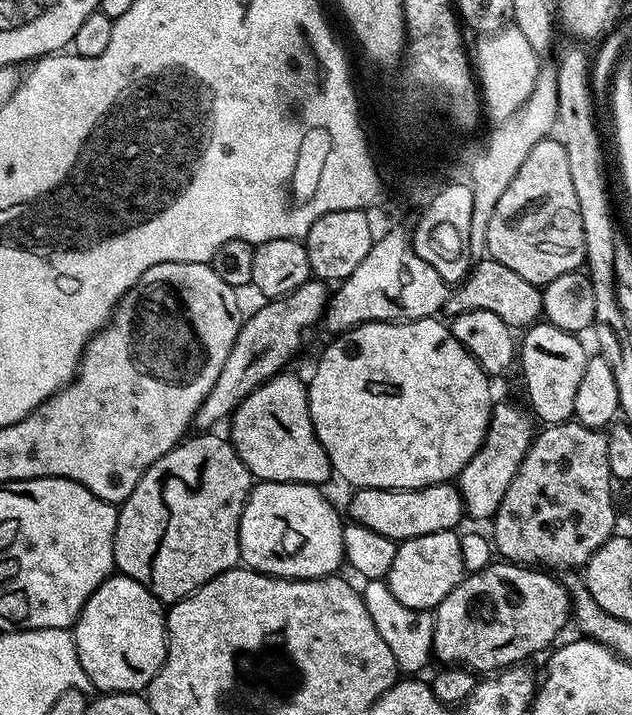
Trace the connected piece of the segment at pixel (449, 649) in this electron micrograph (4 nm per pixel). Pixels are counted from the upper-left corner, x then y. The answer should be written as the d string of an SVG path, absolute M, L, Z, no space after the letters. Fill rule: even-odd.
M491 562L484 569L477 572L468 572L458 586L454 586L454 590L450 590L450 594L446 594L446 598L442 598L442 602L434 609L436 621L434 622L434 642L432 643L432 655L439 663L444 666L459 666L467 668L477 674L495 674L502 668L510 668L519 665L527 656L532 656L535 652L540 652L543 648L551 649L557 643L556 635L563 630L567 624L570 624L572 614L572 598L567 588L559 579L555 580L553 573L548 570L537 570L532 566L523 564L513 564L511 562Z

